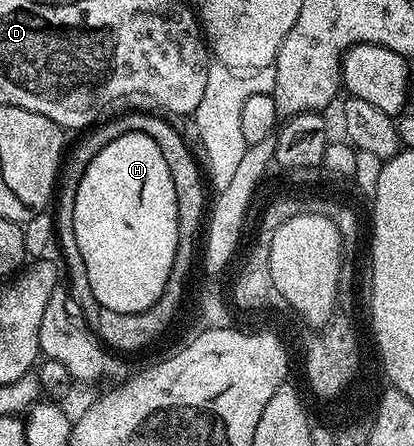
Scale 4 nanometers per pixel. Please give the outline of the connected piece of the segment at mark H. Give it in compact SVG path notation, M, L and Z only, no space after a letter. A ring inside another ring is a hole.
M135 128L129 130L129 134L120 134L117 138L109 137L101 145L95 162L87 170L87 175L82 176L82 180L78 184L78 192L74 198L74 210L76 212L74 228L78 231L80 237L82 258L88 261L90 284L96 289L98 304L110 308L110 312L141 314L146 312L146 308L150 308L162 296L176 259L178 240L180 239L178 232L178 196L174 192L174 179L170 176L170 164L166 164L166 156L162 156L162 148L158 148L158 144L154 144L154 140L148 137L144 131Z

